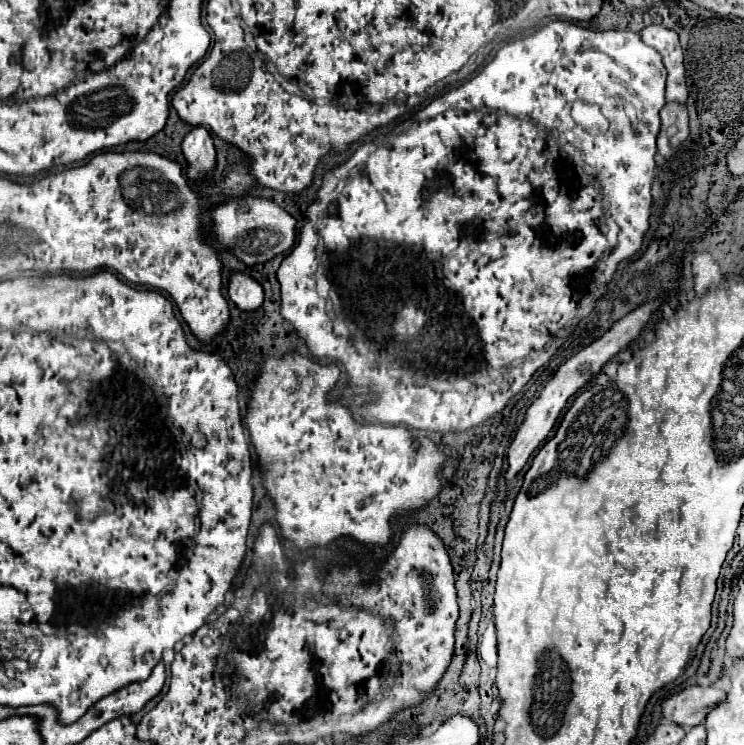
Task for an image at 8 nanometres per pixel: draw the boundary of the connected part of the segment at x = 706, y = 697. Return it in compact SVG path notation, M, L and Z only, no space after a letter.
M690 686L664 700L662 704L664 720L676 722L684 728L698 726L706 718L706 714L714 706L718 706L718 702L722 702L722 698L726 698L726 692L720 688Z

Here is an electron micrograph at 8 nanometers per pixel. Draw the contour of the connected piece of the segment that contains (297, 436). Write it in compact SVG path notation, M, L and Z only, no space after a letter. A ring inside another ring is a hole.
M296 352L286 356L268 356L262 372L252 384L248 412L244 416L250 442L264 472L264 486L276 504L276 522L282 528L282 536L292 540L298 548L324 546L340 536L352 536L366 546L388 544L392 538L390 520L424 506L442 490L440 470L446 460L444 452L432 440L414 438L402 426L356 424L350 418L346 404L334 402L328 408L326 392L334 388L336 380L338 368L316 364Z

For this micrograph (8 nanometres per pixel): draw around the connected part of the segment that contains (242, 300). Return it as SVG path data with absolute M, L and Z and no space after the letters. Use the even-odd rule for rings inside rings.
M232 274L228 284L228 296L242 312L258 310L264 302L262 286L244 274Z

